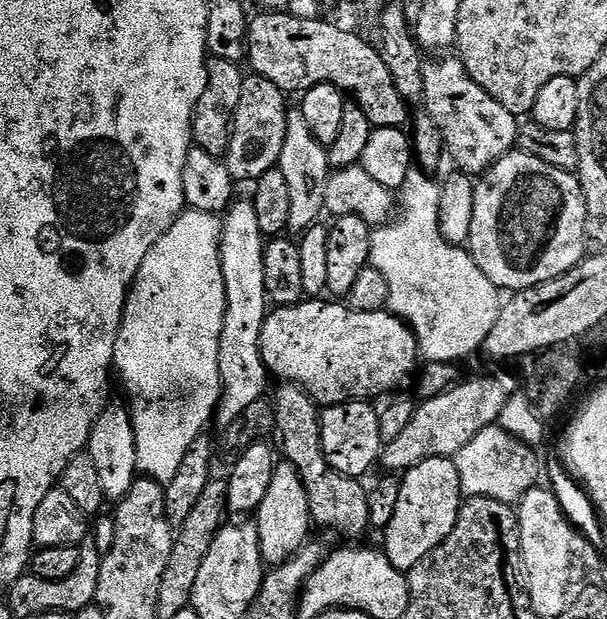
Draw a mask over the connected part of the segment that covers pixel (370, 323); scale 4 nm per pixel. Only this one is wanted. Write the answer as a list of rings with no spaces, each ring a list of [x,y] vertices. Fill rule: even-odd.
[[[306,299],[299,304],[292,304],[286,308],[274,307],[268,313],[263,322],[263,334],[261,335],[261,357],[265,363],[265,367],[269,369],[274,377],[279,378],[278,381],[296,384],[307,393],[310,399],[316,401],[318,405],[328,406],[331,404],[349,404],[352,400],[368,401],[369,396],[385,396],[388,392],[393,392],[405,379],[412,377],[419,368],[419,349],[417,346],[417,335],[409,329],[409,325],[398,316],[393,315],[388,310],[379,312],[360,312],[354,308],[346,306],[341,302],[329,302],[333,304],[324,304],[321,300]]]

